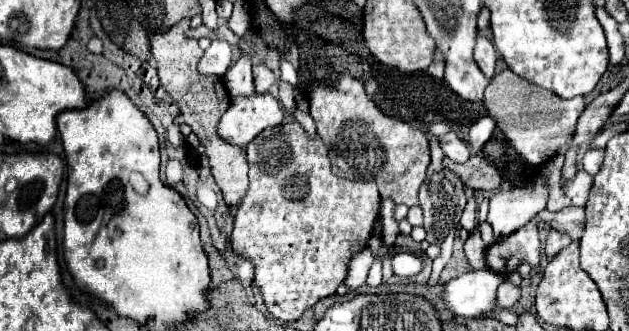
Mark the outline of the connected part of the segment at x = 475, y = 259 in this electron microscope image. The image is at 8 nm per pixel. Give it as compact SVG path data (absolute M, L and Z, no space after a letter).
M475 229L475 231L469 235L469 239L465 241L465 255L467 255L467 259L469 259L469 263L471 263L473 269L485 269L485 267L487 267L487 265L485 265L485 251L487 251L487 247L485 247L485 243L481 241L479 231Z

